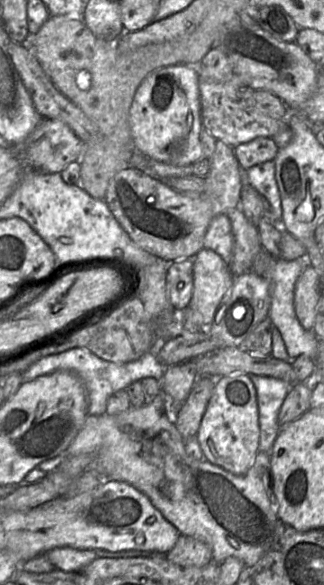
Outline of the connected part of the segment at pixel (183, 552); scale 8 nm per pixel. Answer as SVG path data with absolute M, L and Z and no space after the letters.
M181 534L165 556L170 562L182 567L203 567L212 561L211 549L205 542Z

